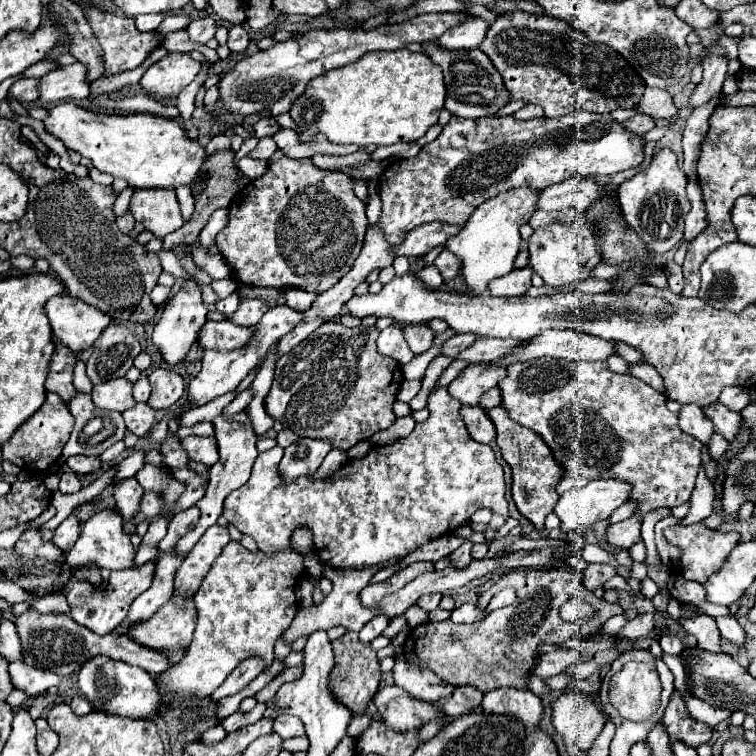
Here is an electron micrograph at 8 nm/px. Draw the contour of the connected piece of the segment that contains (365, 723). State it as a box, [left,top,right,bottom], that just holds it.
[347,715,371,737]

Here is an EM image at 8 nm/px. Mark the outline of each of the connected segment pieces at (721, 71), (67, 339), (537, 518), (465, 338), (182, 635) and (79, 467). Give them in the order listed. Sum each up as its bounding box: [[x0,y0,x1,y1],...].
[[689,47,727,109],[45,293,111,353],[487,407,563,530],[441,333,477,357],[129,601,197,663],[65,455,101,473]]

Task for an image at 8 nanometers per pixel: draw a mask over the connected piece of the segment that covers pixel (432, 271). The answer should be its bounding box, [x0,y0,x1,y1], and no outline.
[419,267,443,287]

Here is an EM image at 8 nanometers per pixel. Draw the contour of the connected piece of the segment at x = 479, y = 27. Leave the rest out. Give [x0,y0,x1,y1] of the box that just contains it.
[435,17,489,51]

